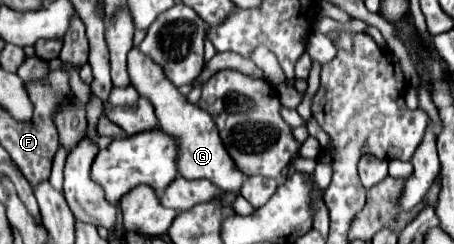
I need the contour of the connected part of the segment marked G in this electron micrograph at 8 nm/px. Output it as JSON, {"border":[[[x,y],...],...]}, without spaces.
{"border":[[[132,48],[128,54],[128,74],[130,74],[130,84],[138,90],[138,94],[152,102],[162,130],[168,130],[168,134],[174,134],[178,138],[180,142],[178,172],[190,180],[206,178],[222,192],[230,192],[234,196],[240,194],[244,176],[234,166],[232,158],[226,154],[212,118],[198,106],[188,104],[186,98],[178,92],[178,88],[162,74],[162,68],[154,64],[148,56],[144,56],[138,48]]]}

